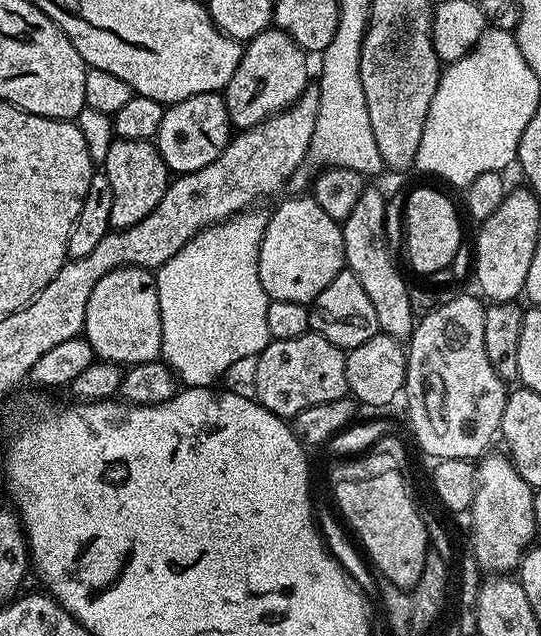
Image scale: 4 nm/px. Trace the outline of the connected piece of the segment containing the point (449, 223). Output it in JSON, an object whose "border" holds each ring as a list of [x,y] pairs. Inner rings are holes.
{"border":[[[439,189],[413,190],[407,197],[407,210],[403,213],[403,225],[407,228],[407,261],[415,273],[433,275],[437,271],[449,267],[449,263],[453,263],[457,251],[465,244],[463,225],[459,222],[459,213],[455,210],[454,203]]]}

